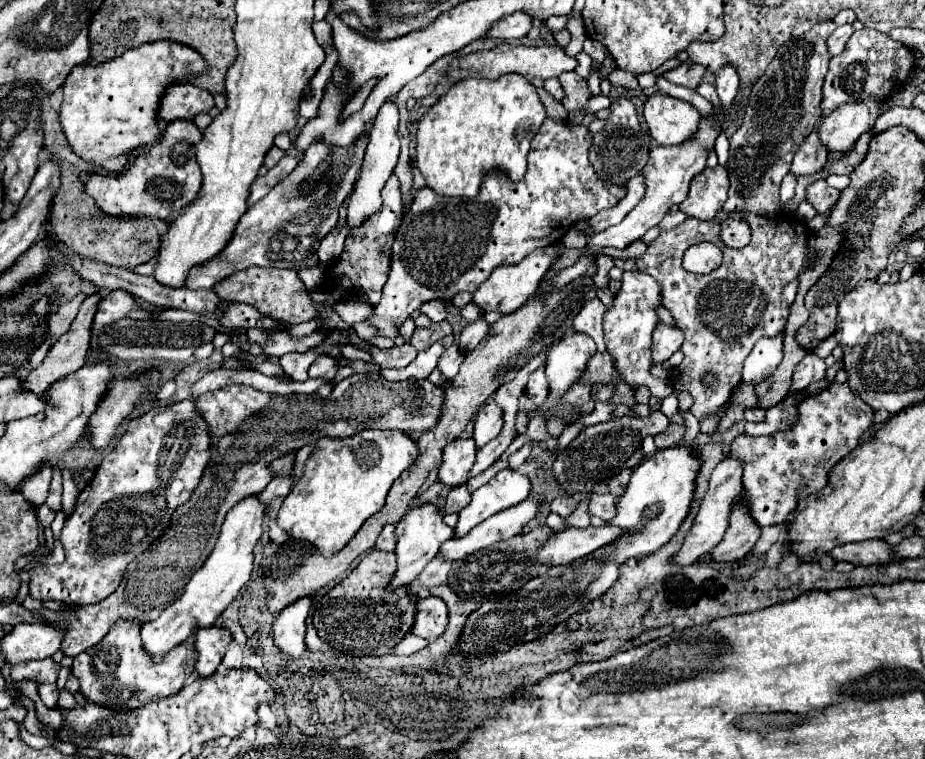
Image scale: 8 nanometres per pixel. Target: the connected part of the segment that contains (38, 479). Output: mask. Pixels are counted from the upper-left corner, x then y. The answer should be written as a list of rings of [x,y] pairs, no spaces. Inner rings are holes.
[[[44,465],[38,473],[34,473],[32,477],[28,477],[22,485],[20,485],[20,493],[26,495],[28,501],[32,501],[36,507],[44,505],[46,497],[48,497],[48,489],[50,489],[50,479],[52,479],[52,465]]]

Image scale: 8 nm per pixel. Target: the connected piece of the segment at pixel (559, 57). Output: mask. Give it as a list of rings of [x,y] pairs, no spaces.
[[[502,43],[490,51],[478,51],[470,53],[466,57],[454,59],[448,77],[452,83],[468,79],[468,77],[484,77],[484,79],[498,79],[506,73],[516,73],[522,77],[540,77],[540,79],[550,79],[550,77],[560,77],[566,71],[574,71],[578,65],[576,57],[566,55],[562,47],[554,45],[542,45],[542,47],[526,47],[526,45],[512,45],[512,43]]]

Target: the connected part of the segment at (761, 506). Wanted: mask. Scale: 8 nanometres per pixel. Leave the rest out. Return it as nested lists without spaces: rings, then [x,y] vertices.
[[[830,383],[822,393],[804,399],[798,407],[798,421],[790,431],[768,437],[740,435],[732,441],[728,455],[744,461],[744,493],[750,513],[760,527],[784,523],[796,511],[798,501],[826,487],[830,469],[846,457],[860,435],[874,425],[874,411],[852,393],[848,383]]]

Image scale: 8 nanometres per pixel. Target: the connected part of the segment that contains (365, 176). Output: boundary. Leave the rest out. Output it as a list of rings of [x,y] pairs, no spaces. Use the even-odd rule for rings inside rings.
[[[386,101],[382,105],[382,109],[378,111],[374,125],[370,127],[370,143],[368,143],[368,149],[366,149],[366,157],[364,157],[356,187],[354,187],[354,191],[348,199],[348,207],[346,207],[348,231],[354,231],[356,227],[360,227],[370,215],[374,215],[382,207],[380,191],[382,191],[384,183],[388,181],[388,177],[392,175],[396,161],[398,161],[398,153],[400,153],[400,141],[398,141],[396,131],[398,131],[398,107],[396,107],[396,103]]]

